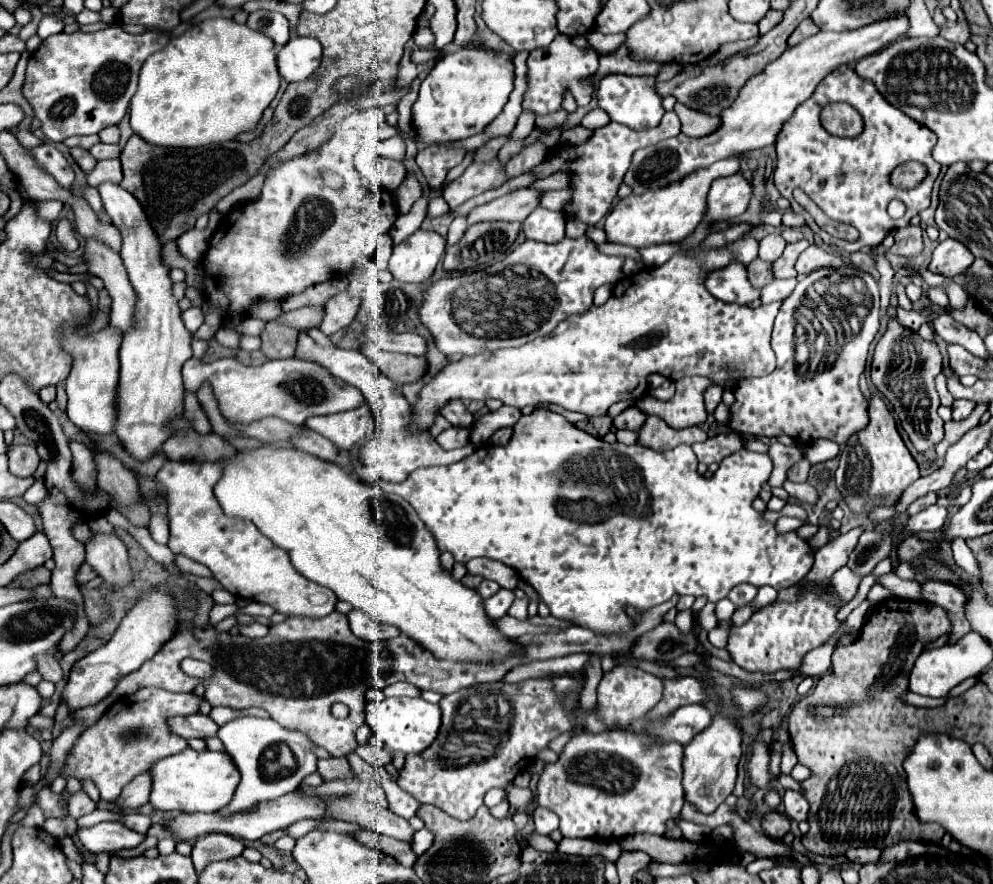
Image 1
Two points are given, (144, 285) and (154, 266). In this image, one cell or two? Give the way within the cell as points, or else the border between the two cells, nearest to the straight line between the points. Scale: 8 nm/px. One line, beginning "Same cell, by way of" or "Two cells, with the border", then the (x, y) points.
Same cell, by way of (149, 277)

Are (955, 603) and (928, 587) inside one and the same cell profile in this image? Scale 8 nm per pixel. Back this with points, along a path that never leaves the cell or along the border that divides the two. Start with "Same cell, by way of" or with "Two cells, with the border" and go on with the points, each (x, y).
Same cell, by way of (956, 593)

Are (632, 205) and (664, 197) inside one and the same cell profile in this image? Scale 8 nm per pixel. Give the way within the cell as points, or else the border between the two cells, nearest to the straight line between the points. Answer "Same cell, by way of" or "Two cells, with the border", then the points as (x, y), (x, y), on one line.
Same cell, by way of (643, 207)

